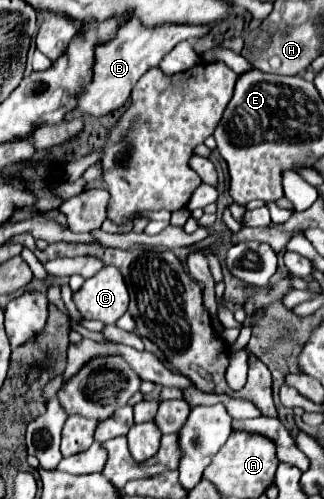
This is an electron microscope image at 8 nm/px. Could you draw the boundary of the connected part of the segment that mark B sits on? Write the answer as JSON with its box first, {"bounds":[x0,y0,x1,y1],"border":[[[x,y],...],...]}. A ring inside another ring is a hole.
{"bounds":[78,18,212,116],"border":[[[138,18],[126,22],[120,30],[118,36],[104,46],[96,48],[96,60],[94,60],[94,78],[92,82],[82,90],[80,100],[78,100],[78,112],[80,114],[90,114],[90,116],[104,116],[112,110],[118,110],[126,104],[130,98],[132,88],[136,82],[148,72],[150,68],[158,66],[162,58],[178,44],[184,40],[192,38],[202,38],[212,30],[212,24],[162,24],[162,26],[144,26]]]}

